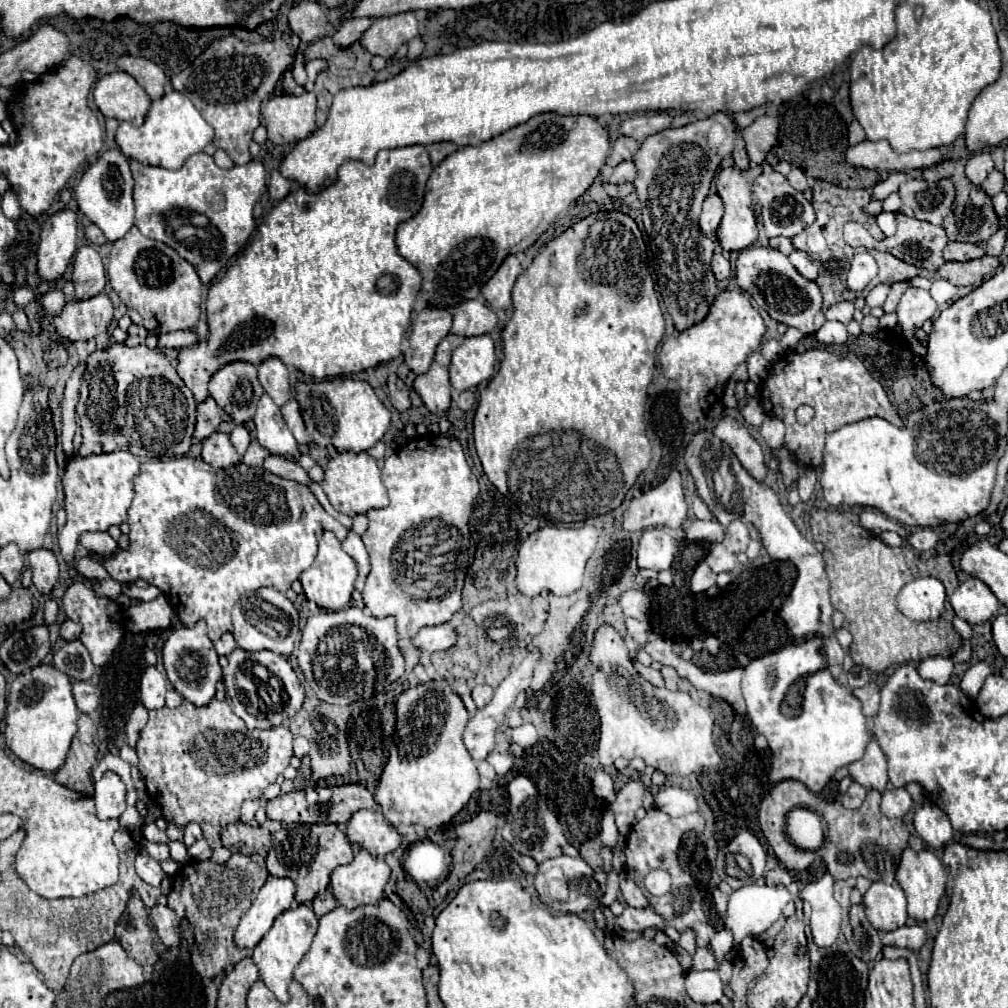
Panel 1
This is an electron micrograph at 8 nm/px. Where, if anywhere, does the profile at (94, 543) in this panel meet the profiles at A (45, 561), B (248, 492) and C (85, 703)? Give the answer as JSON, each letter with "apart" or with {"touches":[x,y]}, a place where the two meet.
{"A":"apart","B":{"touches":[111,556]},"C":"apart"}

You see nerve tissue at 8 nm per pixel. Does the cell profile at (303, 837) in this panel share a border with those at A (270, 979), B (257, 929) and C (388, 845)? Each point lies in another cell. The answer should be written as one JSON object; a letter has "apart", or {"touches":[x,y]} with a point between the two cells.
{"A":{"touches":[303,904]},"B":{"touches":[290,880]},"C":{"touches":[348,839]}}

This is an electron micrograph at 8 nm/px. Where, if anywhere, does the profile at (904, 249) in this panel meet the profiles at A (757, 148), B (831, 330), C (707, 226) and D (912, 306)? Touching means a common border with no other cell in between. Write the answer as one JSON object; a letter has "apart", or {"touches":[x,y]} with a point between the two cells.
{"A":"apart","B":"apart","C":"apart","D":"apart"}

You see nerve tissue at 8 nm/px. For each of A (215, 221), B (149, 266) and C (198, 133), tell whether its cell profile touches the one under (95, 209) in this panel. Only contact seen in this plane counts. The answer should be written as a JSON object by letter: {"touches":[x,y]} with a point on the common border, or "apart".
{"A":{"touches":[132,191]},"B":{"touches":[123,236]},"C":{"touches":[122,152]}}

